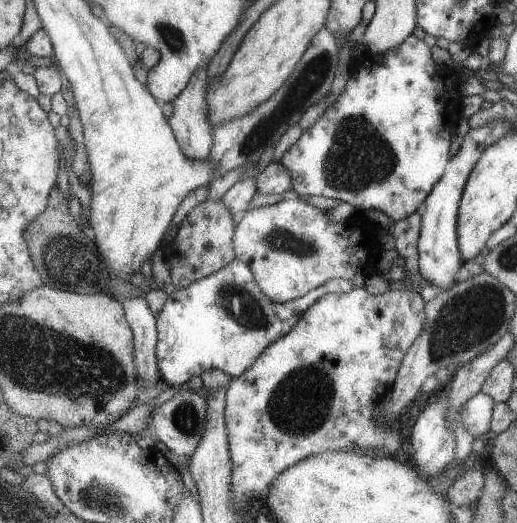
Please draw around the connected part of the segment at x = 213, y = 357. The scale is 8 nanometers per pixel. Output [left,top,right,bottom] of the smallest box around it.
[156,258,354,386]

